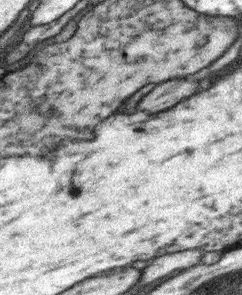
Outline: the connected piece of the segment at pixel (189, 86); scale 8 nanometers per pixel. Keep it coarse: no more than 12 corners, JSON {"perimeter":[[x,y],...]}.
{"perimeter":[[176,78],[158,84],[144,102],[142,112],[162,112],[198,92],[196,80]]}

